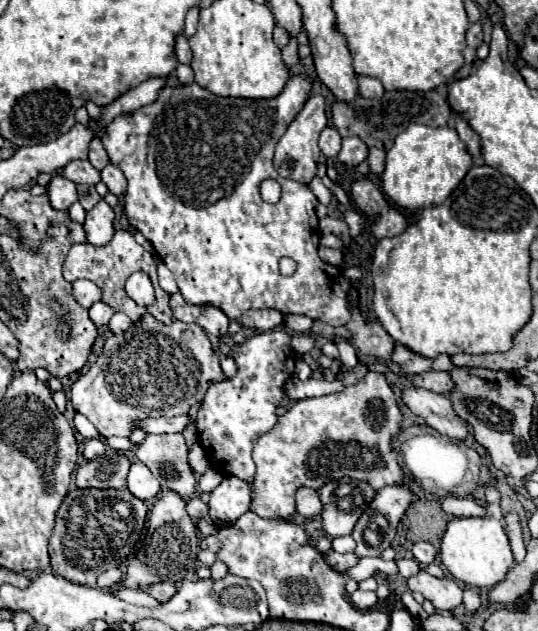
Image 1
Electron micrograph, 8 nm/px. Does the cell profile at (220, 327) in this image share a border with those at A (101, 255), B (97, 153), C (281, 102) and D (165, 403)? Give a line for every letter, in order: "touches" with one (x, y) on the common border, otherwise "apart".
A: touches (171, 308)
B: apart
C: touches (205, 304)
D: touches (196, 324)

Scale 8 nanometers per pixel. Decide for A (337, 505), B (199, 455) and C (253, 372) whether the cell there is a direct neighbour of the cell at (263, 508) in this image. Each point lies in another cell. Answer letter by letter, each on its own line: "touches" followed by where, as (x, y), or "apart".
A: touches (352, 478)
B: apart
C: touches (253, 448)

